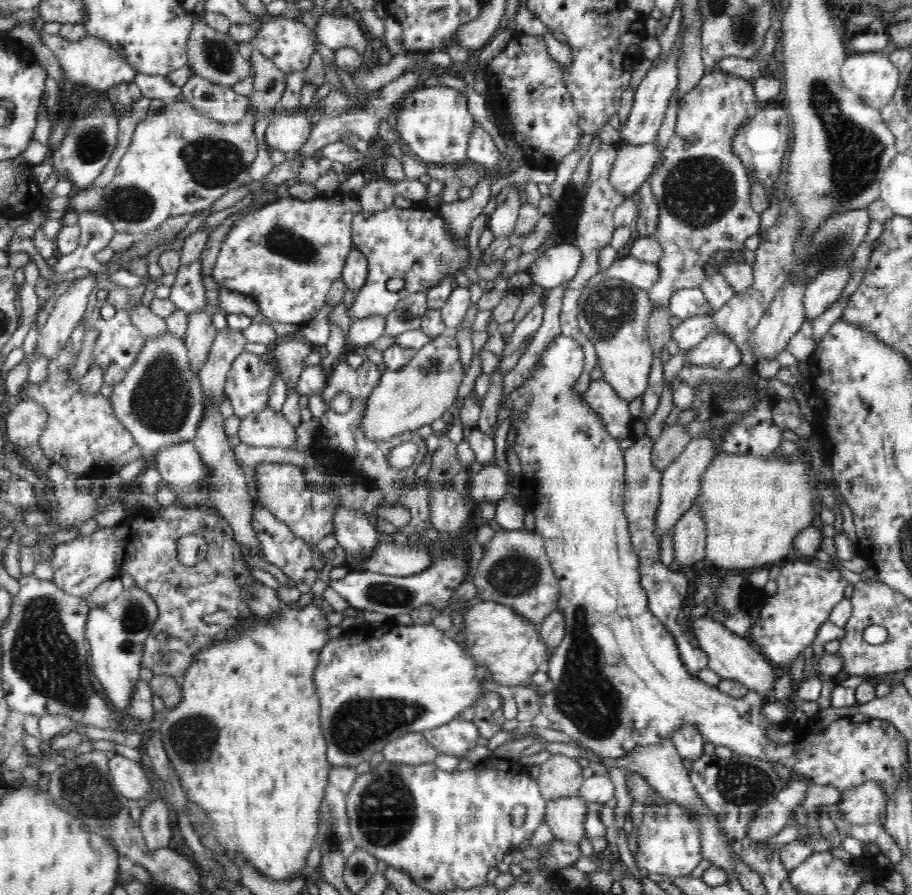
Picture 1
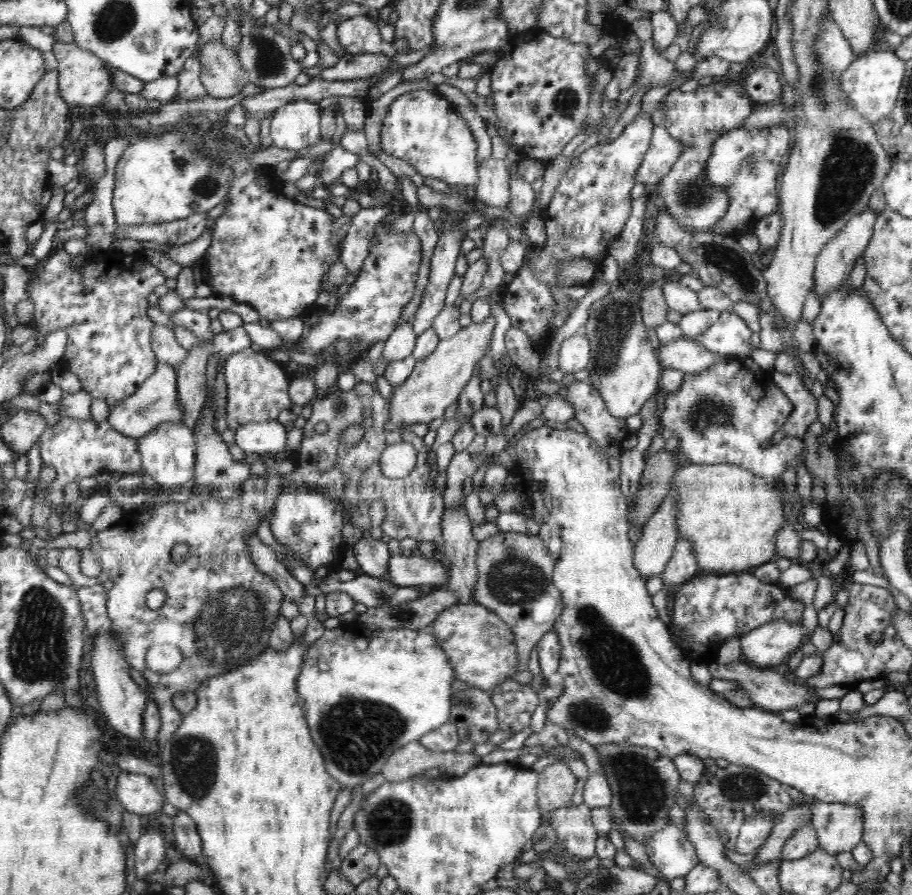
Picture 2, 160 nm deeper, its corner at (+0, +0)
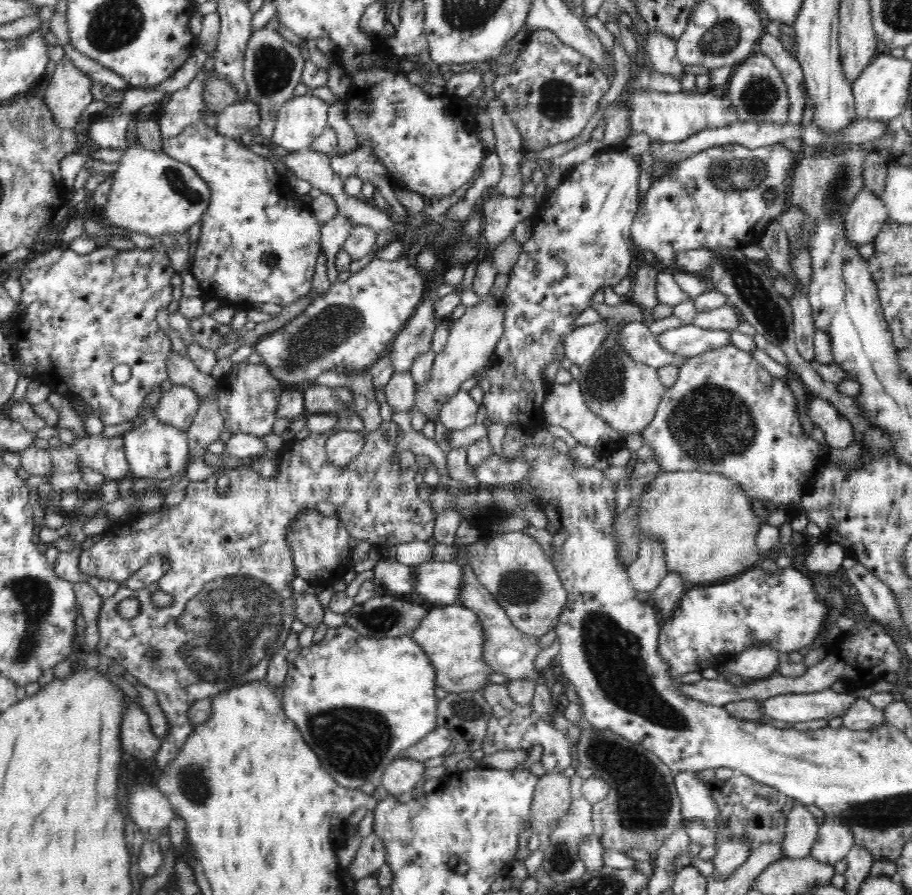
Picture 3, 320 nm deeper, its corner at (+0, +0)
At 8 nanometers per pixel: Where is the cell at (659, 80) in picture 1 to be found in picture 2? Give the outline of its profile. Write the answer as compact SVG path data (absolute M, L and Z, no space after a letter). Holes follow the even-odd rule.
M641 111L617 138L580 153L559 180L546 207L545 244L533 246L533 255L524 258L522 266L502 290L503 308L512 320L512 327L526 333L534 348L549 335L548 324L559 313L554 310L556 300L548 287L558 285L558 262L587 258L601 265L609 255L608 247L622 234L632 210L630 194L636 184L636 174L646 156L655 126L653 113Z

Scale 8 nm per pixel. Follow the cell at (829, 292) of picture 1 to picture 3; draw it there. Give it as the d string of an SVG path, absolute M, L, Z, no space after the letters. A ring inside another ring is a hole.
M864 187L844 214L844 231L848 241L858 248L873 242L888 218L889 212L881 197Z

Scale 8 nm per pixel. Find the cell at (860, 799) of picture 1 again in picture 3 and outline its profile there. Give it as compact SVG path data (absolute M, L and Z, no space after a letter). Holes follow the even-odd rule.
M826 815L824 823L819 826L819 832L816 843L812 846L811 858L822 864L834 865L843 860L848 852L854 848L856 842L852 837L852 830L848 825L840 823L840 818L836 815Z

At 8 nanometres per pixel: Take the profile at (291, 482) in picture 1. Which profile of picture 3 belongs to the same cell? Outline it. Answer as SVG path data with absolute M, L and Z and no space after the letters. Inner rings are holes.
M316 506L310 510L302 510L298 514L296 522L292 524L286 536L286 543L290 543L290 549L292 549L296 574L304 578L312 589L318 586L332 587L333 582L336 579L342 579L350 566L347 560L353 547L351 534L340 519L320 514Z

